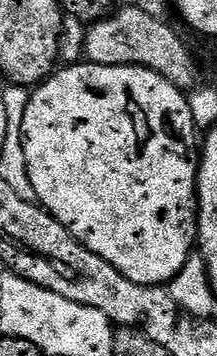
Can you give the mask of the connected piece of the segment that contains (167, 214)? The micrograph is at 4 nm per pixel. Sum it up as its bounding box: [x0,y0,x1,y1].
[21,62,198,285]

